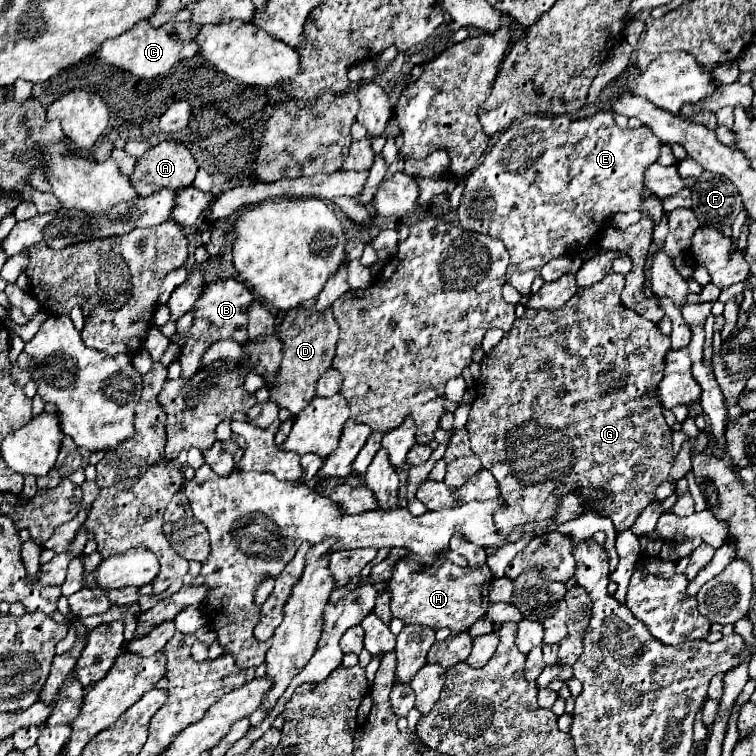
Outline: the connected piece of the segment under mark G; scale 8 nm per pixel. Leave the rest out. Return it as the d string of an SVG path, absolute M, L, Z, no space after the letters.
M607 273L601 281L595 285L583 287L585 291L573 295L561 309L549 311L549 309L525 309L523 317L519 317L513 327L503 335L501 343L493 347L481 361L481 377L479 377L479 389L477 397L471 405L469 419L467 419L467 431L471 437L471 449L473 453L481 459L483 469L487 469L499 483L501 489L501 499L505 501L505 509L495 513L495 525L499 531L505 535L511 533L517 525L525 525L529 521L543 521L555 513L557 507L557 497L573 491L577 487L599 487L605 491L615 493L611 501L605 503L607 513L611 515L616 532L627 530L634 523L639 514L653 501L655 497L655 487L667 481L669 469L673 467L673 453L671 453L671 429L665 423L663 417L663 405L659 401L659 377L663 377L663 357L667 355L671 341L669 337L661 335L655 323L649 319L637 315L635 311L623 307L619 301L621 289L623 289L623 275L619 273Z

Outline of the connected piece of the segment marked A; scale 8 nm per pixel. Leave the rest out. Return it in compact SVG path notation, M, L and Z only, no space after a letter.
M163 141L137 159L129 181L141 197L149 197L159 189L185 189L195 173L197 163L189 149L179 141Z

